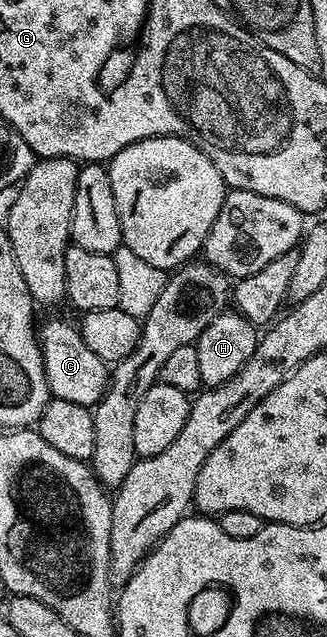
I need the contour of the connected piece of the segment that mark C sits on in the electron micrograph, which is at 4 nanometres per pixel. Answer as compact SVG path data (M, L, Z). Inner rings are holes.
M53 317L50 321L40 322L38 341L41 344L50 394L59 399L67 399L67 403L96 406L109 385L111 369L106 361L95 355L95 351L91 351L91 347L87 347L87 343L83 343L80 328Z

